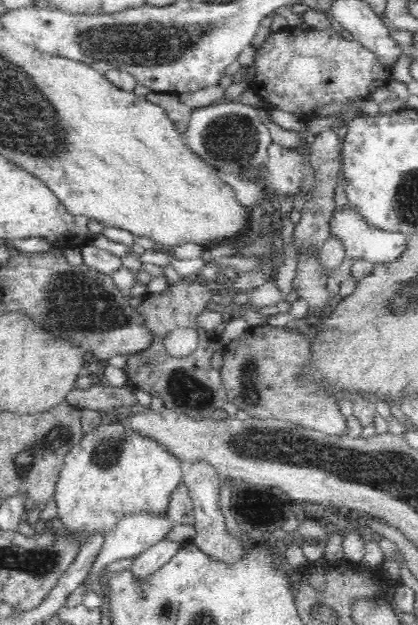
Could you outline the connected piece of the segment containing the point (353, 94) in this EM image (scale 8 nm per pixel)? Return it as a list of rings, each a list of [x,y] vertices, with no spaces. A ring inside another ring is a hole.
[[[296,26],[288,27],[286,29],[280,29],[277,32],[272,32],[265,44],[257,49],[255,52],[256,60],[254,61],[254,80],[251,84],[251,88],[260,97],[261,101],[268,102],[274,109],[286,112],[296,117],[299,122],[305,122],[309,119],[317,116],[317,111],[323,109],[322,107],[328,107],[334,104],[345,104],[348,101],[354,100],[366,100],[373,92],[376,92],[378,88],[384,88],[392,80],[391,79],[391,67],[382,64],[381,58],[377,57],[374,52],[370,51],[366,47],[363,47],[359,41],[348,41],[335,32],[332,28],[326,29],[304,29],[303,31]]]

